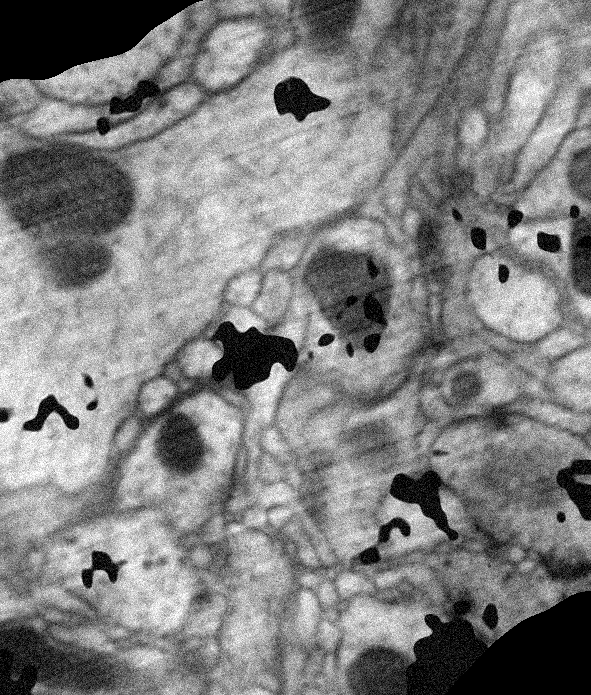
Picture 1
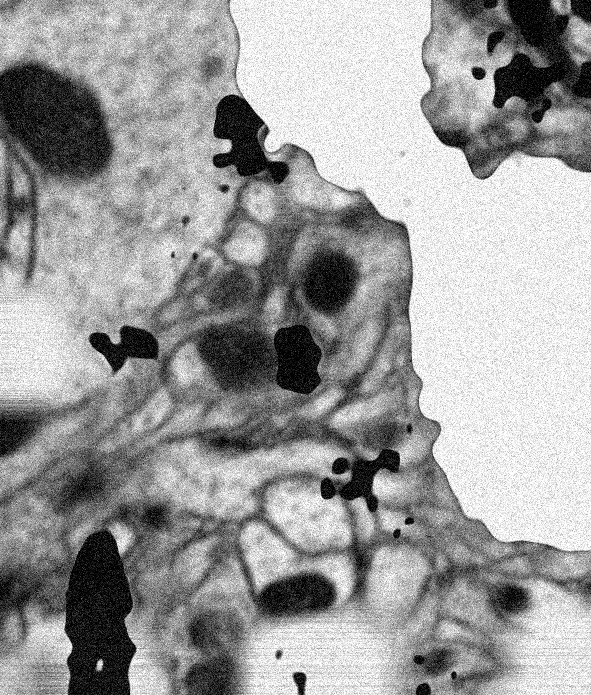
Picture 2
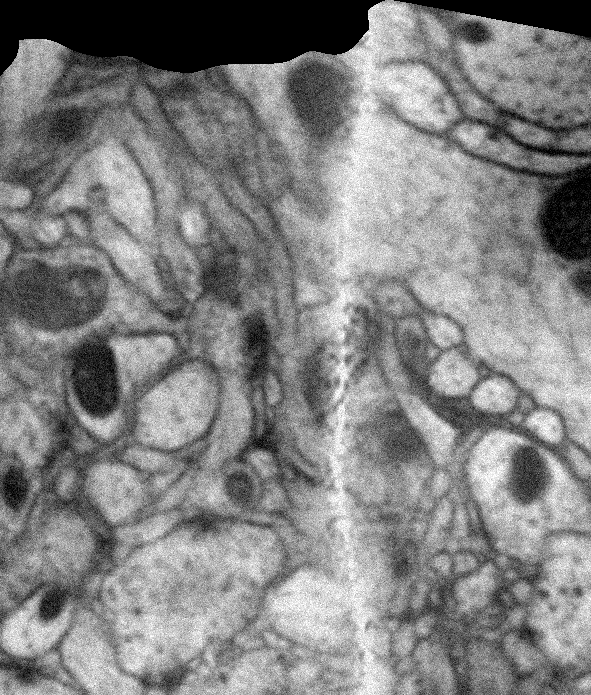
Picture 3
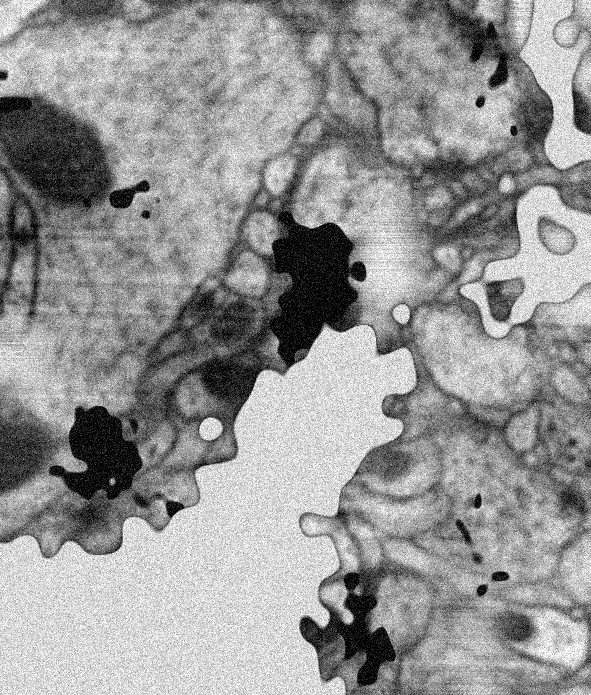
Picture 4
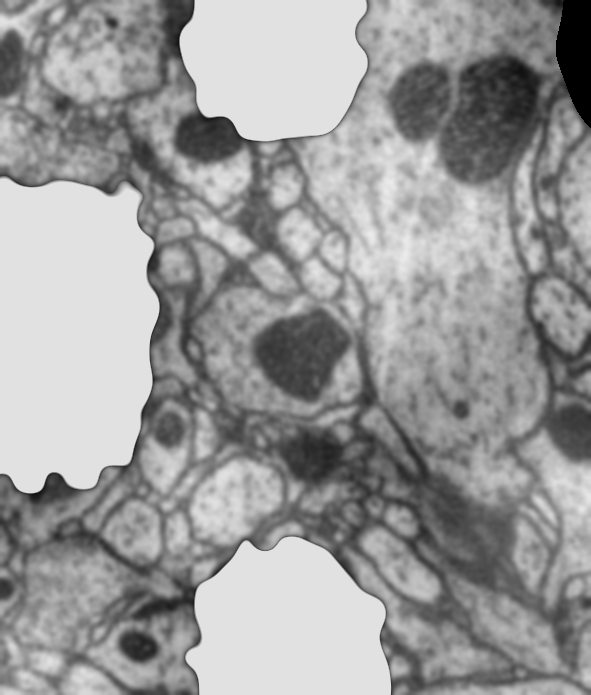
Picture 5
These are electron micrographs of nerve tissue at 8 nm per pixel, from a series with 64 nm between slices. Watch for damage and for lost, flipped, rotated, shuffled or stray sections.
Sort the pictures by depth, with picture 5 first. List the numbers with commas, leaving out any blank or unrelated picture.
5, 1, 3, 2, 4

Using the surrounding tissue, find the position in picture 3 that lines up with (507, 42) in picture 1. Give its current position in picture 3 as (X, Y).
(148, 150)

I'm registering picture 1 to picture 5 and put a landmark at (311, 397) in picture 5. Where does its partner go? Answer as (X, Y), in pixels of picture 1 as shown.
(389, 261)

